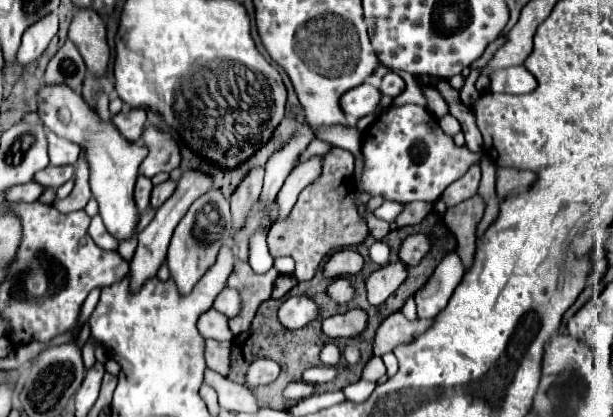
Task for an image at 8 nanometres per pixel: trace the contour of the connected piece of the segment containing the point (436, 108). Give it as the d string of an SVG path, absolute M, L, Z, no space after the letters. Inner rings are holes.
M423 87L423 93L425 93L427 101L429 101L429 111L431 111L437 119L441 119L441 117L445 117L445 115L449 113L449 107L447 107L445 99L437 93L435 87Z

